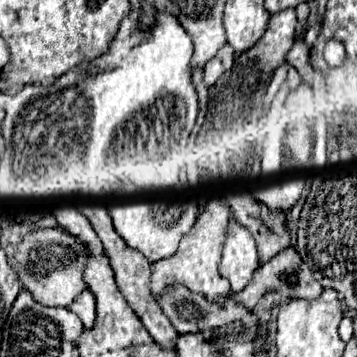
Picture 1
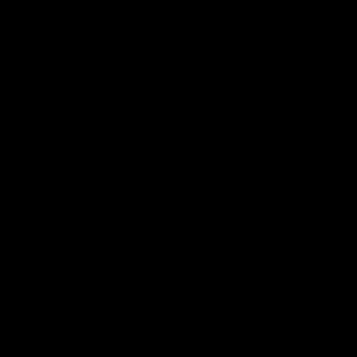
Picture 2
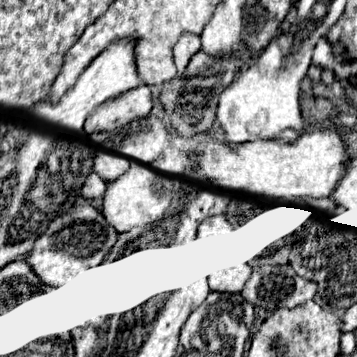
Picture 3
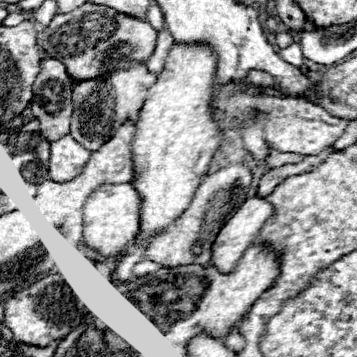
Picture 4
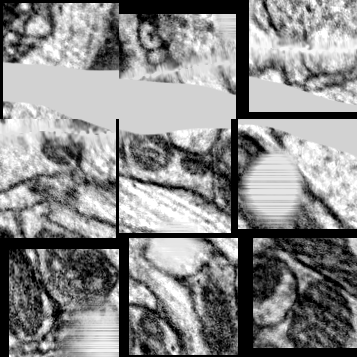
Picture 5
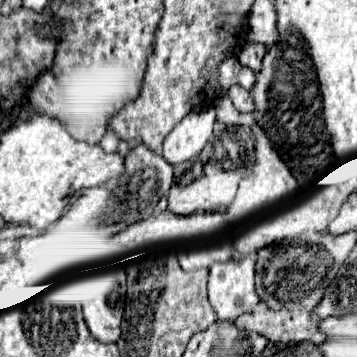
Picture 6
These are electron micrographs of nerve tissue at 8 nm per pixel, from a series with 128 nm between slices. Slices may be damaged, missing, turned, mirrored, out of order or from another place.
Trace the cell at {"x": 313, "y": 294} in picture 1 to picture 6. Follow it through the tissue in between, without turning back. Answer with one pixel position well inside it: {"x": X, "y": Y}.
{"x": 286, "y": 326}

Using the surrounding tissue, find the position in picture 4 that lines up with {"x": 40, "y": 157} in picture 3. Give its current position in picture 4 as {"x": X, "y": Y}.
{"x": 131, "y": 356}

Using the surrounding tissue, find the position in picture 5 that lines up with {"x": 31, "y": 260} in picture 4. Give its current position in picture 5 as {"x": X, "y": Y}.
{"x": 221, "y": 315}

